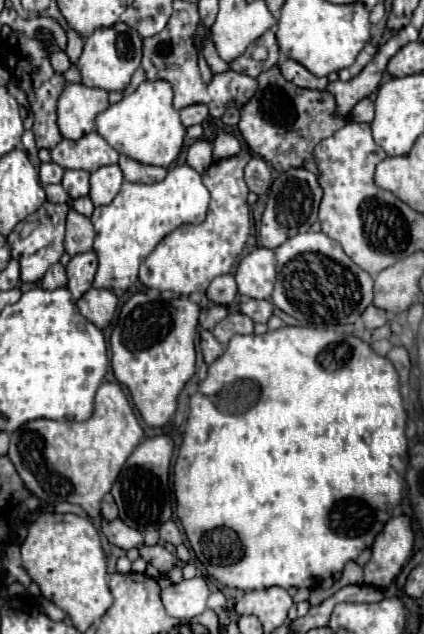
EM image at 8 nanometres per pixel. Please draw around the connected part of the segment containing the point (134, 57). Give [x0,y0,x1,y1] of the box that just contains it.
[78,23,142,91]

